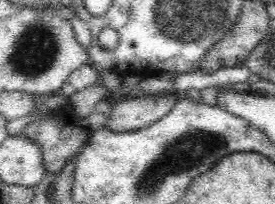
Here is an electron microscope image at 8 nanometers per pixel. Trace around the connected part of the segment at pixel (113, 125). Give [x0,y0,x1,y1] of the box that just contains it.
[106,96,176,134]

